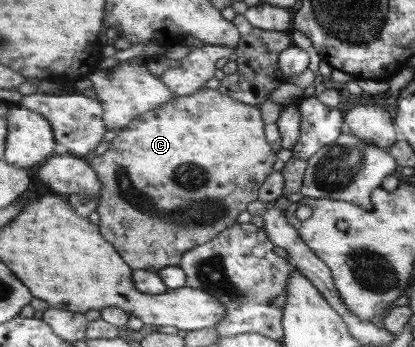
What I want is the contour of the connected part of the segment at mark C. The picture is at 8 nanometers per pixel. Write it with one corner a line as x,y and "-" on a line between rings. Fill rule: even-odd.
204,88
194,93
194,95
188,95
188,97
175,95
170,103
166,103
166,105
162,105
162,107
148,113
138,115
109,143
108,151
89,159
90,164
96,170
102,182
101,203
97,210
100,217
98,224
101,227
102,235
114,245
118,253
124,258
124,261
134,270
146,270
158,274
161,269
179,266
186,252
208,243
219,233
224,232
225,229
236,225
238,215
243,211
247,211
249,206
254,201
257,201
260,187
264,185
268,175
274,173
274,163
278,161
276,151
267,141
266,126
267,124
259,106
246,105
246,103
236,101
236,99
222,94
220,89

